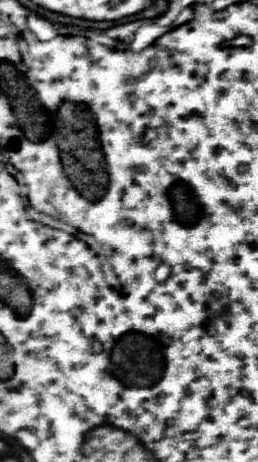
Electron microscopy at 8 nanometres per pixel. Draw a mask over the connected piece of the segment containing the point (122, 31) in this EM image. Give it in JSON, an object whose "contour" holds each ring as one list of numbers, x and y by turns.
{"contour":[[137,20,105,30,105,34,111,39,118,40,124,43,131,43,133,41,136,31,146,23,146,20]]}

